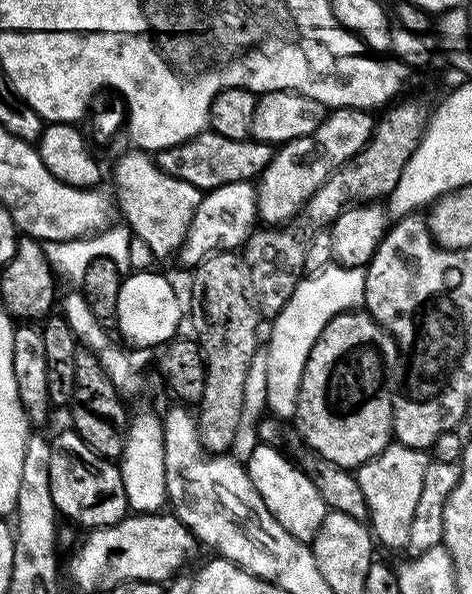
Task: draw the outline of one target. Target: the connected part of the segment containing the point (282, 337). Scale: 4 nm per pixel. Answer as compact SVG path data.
M329 264L316 273L301 277L290 300L271 319L272 335L268 338L266 353L266 400L267 409L280 418L295 419L296 405L302 372L310 356L310 348L322 336L322 328L334 320L334 316L355 311L363 303L366 288L365 267L350 268Z

